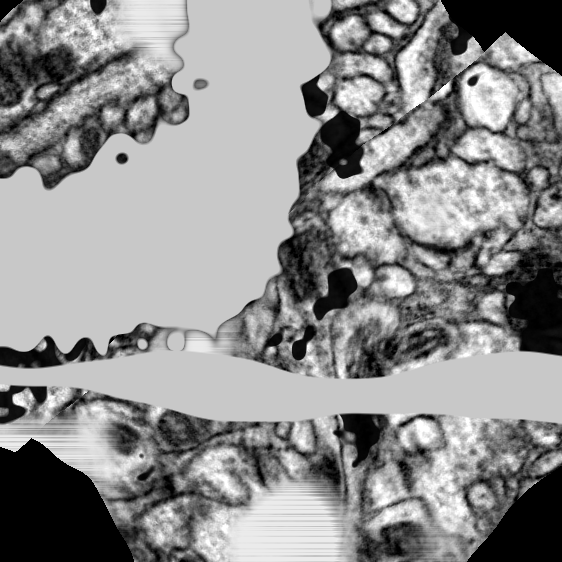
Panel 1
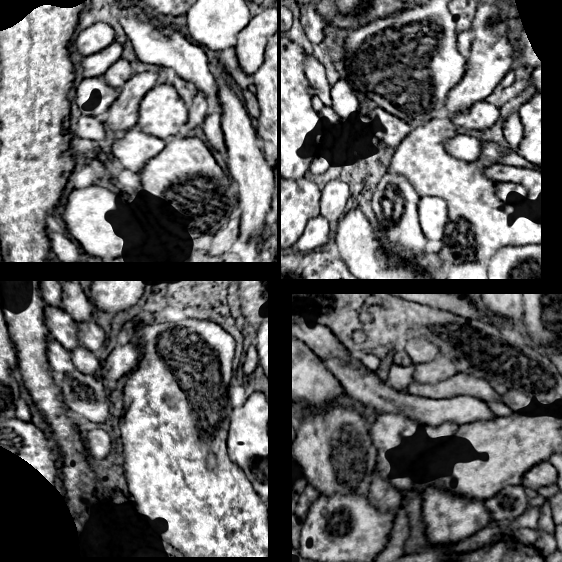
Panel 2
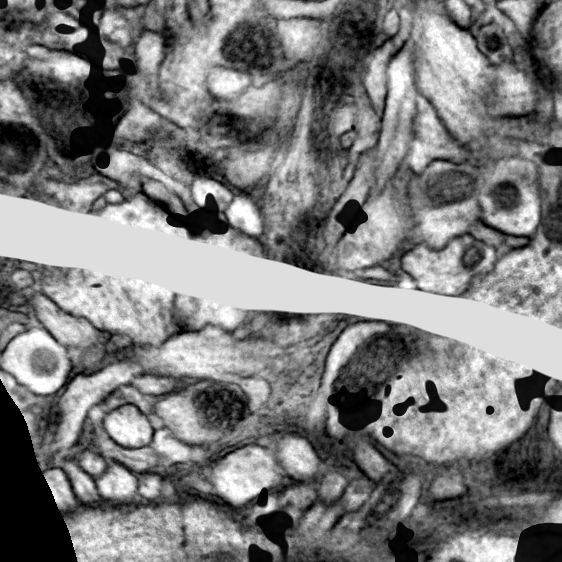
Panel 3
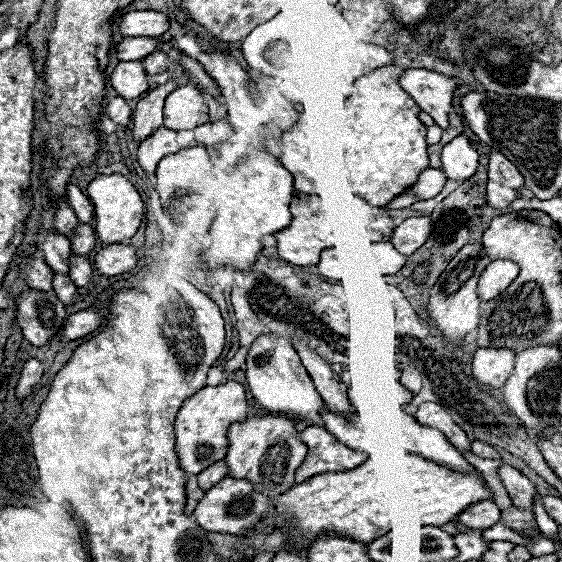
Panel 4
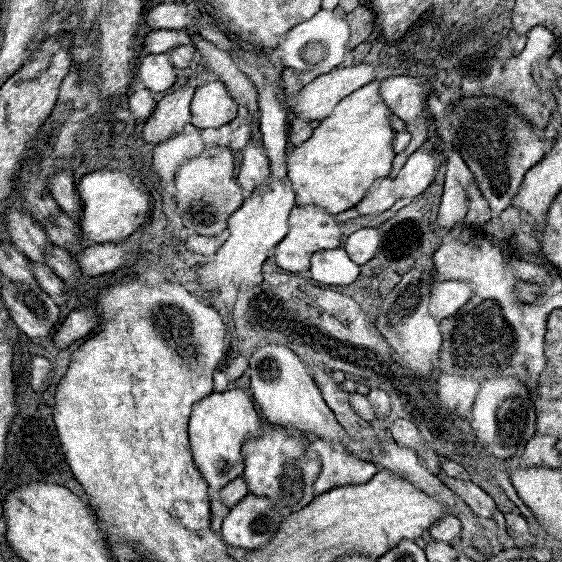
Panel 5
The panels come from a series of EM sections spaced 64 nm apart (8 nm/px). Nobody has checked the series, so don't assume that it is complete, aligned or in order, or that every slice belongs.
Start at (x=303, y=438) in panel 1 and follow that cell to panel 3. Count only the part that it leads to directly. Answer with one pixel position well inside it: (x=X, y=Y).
(x=344, y=118)

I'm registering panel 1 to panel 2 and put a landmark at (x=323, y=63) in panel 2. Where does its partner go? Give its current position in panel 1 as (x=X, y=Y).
(x=518, y=234)

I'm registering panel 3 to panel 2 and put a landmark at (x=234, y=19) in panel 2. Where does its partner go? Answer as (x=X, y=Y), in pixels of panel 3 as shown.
(x=41, y=342)

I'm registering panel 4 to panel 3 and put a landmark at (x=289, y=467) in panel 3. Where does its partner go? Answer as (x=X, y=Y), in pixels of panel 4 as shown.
(x=114, y=246)

